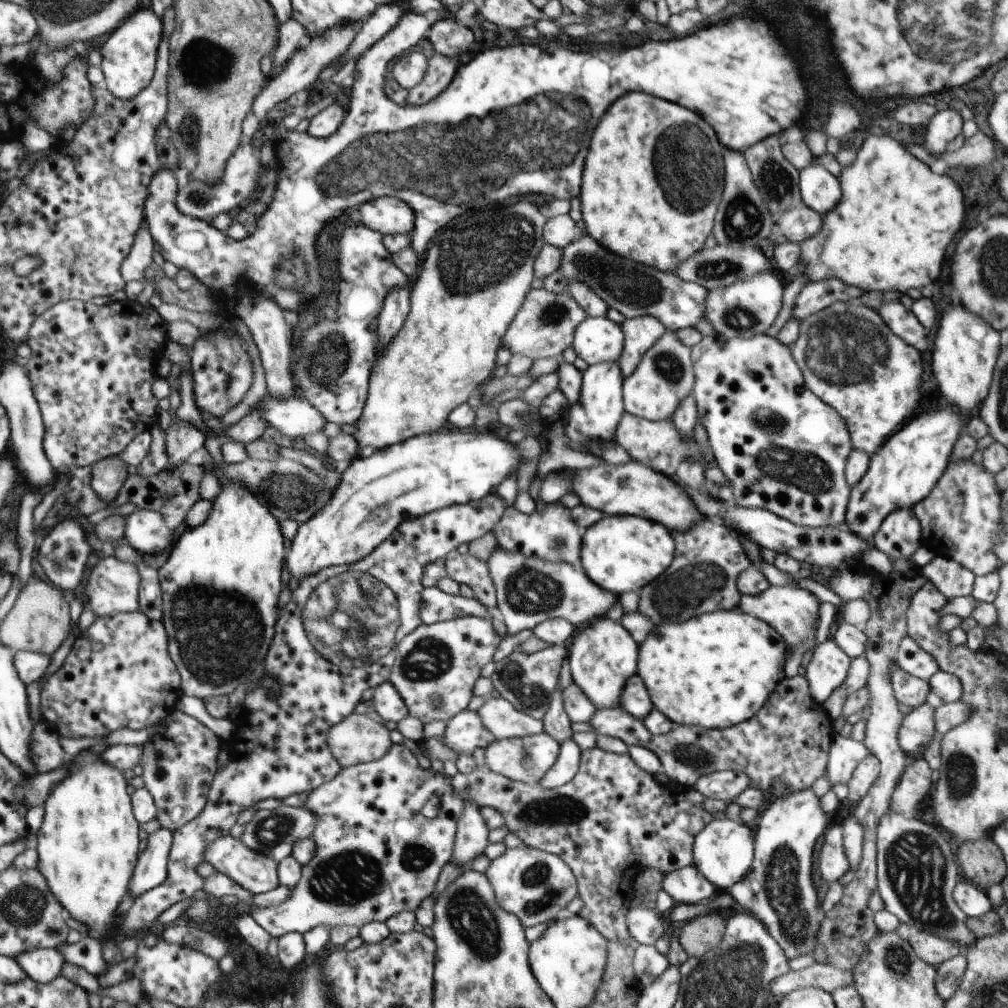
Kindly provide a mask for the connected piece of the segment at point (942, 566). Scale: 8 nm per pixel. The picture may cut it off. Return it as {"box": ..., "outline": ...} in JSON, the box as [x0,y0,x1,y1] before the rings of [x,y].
{"box":[922,555,977,600],"outline":[[[936,555],[922,570],[927,580],[934,584],[947,600],[972,595],[977,577],[953,559]]]}

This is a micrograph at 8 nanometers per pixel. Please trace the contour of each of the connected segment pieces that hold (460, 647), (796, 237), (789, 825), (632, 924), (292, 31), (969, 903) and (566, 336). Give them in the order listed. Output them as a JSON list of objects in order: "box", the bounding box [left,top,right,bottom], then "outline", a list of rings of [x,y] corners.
[{"box":[388,616,502,725],"outline":[[[466,616],[432,625],[422,623],[396,644],[396,660],[393,661],[388,682],[400,694],[410,717],[418,718],[424,725],[433,721],[448,722],[450,718],[467,710],[473,698],[473,687],[481,678],[482,668],[492,661],[493,654],[502,640],[493,628],[491,619]]]},{"box":[775,203,822,244],"outline":[[[802,203],[776,216],[775,224],[789,242],[800,244],[820,231],[822,218]]]},{"box":[728,788,830,961],"outline":[[[810,788],[774,798],[764,806],[753,824],[755,854],[751,870],[728,891],[732,898],[736,898],[736,908],[750,912],[766,926],[770,935],[784,950],[788,961],[802,955],[813,956],[820,922],[825,916],[818,907],[817,888],[811,878],[814,846],[830,825],[830,816],[822,809],[819,798]]]},{"box":[626,906,666,945],"outline":[[[641,906],[629,908],[626,914],[626,925],[631,937],[640,945],[654,945],[656,941],[666,935],[664,930],[665,914]]]},{"box":[272,18,307,66],"outline":[[[293,18],[279,24],[279,36],[277,37],[276,52],[272,56],[273,66],[284,65],[300,48],[307,38],[306,30]]]},{"box":[952,880,993,918],"outline":[[[958,880],[952,899],[967,918],[979,918],[993,909],[986,892],[969,880]]]},{"box":[502,288,588,362],"outline":[[[544,288],[530,290],[522,307],[510,322],[504,337],[502,347],[507,348],[512,355],[530,358],[533,362],[539,359],[554,359],[561,357],[563,352],[572,347],[576,328],[588,316],[569,294],[552,293]]]}]

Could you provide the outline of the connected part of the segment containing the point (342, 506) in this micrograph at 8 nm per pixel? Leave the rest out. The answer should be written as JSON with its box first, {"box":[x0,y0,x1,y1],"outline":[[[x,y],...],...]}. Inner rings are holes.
{"box":[284,429,522,581],"outline":[[[442,429],[411,437],[402,443],[378,450],[368,458],[355,458],[342,474],[340,484],[333,490],[330,503],[320,508],[319,514],[299,526],[284,567],[291,578],[302,581],[322,569],[359,562],[385,542],[402,522],[421,518],[439,509],[485,498],[519,468],[522,454],[517,443],[515,445],[504,438],[498,438],[489,430],[448,432]]]}

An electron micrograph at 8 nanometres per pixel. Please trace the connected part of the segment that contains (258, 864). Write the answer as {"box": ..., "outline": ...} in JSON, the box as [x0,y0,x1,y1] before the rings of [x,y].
{"box":[205,835,279,896],"outline":[[[230,835],[219,837],[206,846],[205,862],[210,863],[217,872],[234,880],[236,884],[242,886],[242,889],[249,891],[253,896],[268,893],[279,886],[277,876],[278,863],[268,856],[252,851],[241,840],[236,840],[236,838],[232,838]]]}

